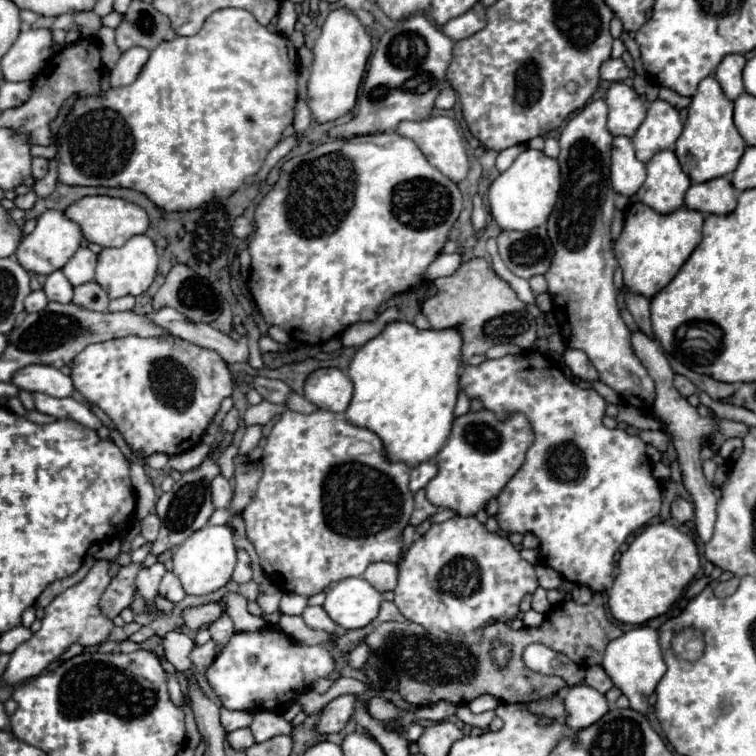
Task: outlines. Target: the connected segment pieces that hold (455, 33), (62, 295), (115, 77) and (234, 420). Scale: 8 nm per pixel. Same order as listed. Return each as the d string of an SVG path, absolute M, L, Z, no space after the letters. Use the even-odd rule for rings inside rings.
M476 3L470 11L466 11L464 15L458 15L454 19L450 19L444 27L442 33L446 33L450 39L460 41L466 39L470 35L474 35L476 31L480 31L486 25L486 9L482 3Z
M62 271L50 273L42 289L44 289L48 301L58 301L58 303L70 303L72 301L72 285L66 281Z
M130 47L128 51L124 51L120 55L116 67L110 71L110 85L112 87L130 85L130 81L134 81L138 77L138 73L142 71L146 57L150 57L150 51L142 49L142 47Z
M230 409L230 413L222 421L222 431L224 433L234 433L236 429L238 429L238 411L236 409Z

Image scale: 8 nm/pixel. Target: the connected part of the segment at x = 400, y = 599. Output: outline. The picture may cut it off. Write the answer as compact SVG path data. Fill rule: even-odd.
M456 515L444 523L434 523L420 539L412 543L400 563L400 577L394 589L394 603L400 613L422 625L434 637L468 635L484 629L490 621L510 621L518 615L518 605L526 593L534 593L538 579L534 567L520 557L520 551L502 535L490 533L476 517Z

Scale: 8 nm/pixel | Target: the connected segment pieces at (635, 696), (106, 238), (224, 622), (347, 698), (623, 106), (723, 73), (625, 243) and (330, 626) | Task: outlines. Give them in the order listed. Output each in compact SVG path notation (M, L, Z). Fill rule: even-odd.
M644 625L634 627L626 631L622 637L610 641L604 651L602 667L606 669L608 677L614 681L614 685L630 699L630 707L642 715L648 713L648 697L654 693L658 681L662 679L666 665L662 659L662 649L658 643L658 631Z
M106 195L82 197L80 201L72 203L66 209L66 217L70 217L72 221L78 221L78 225L82 225L84 239L90 243L98 243L100 247L122 247L130 237L146 233L148 229L148 215L142 207L126 199L106 197Z
M224 613L220 619L216 619L208 629L212 633L212 639L216 641L216 653L218 653L218 649L222 649L222 645L226 645L226 641L230 639L230 633L236 633L234 623L228 617L228 613Z
M340 695L334 701L330 701L320 713L318 731L322 733L342 731L354 713L354 703L356 703L356 695Z
M612 83L606 93L606 103L610 109L608 131L612 135L634 137L646 117L646 105L640 101L638 93L624 83Z
M726 55L716 67L716 79L730 101L734 101L738 95L744 93L744 85L742 85L744 65L746 65L744 55Z
M644 203L630 205L626 209L624 229L614 243L616 259L624 271L624 287L634 295L644 295L646 299L652 299L662 291L702 239L702 221L704 215L700 211L690 211L686 207L670 215L658 215Z
M308 605L308 607L304 609L304 613L302 613L302 619L306 621L306 625L310 625L310 627L314 627L314 629L324 629L324 631L328 631L328 633L334 633L334 629L338 627L338 625L328 617L328 613L326 613L322 607L318 607L318 605Z

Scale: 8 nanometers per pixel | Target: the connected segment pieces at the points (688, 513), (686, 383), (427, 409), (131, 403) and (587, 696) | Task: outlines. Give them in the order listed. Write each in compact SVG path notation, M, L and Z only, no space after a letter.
M676 497L674 503L672 503L672 507L670 507L670 515L678 523L686 523L686 521L690 521L694 517L694 507L692 507L690 501L686 501L682 497Z
M674 375L674 387L676 387L676 389L680 391L680 395L684 395L684 397L696 393L696 387L694 387L692 381L690 381L688 377L684 377L684 375Z
M406 321L386 325L378 337L356 351L348 367L354 395L344 413L346 419L374 431L390 463L400 461L412 469L430 461L450 435L460 389L460 349L462 337L458 329L422 331Z
M122 337L84 347L74 359L72 381L76 391L92 405L98 405L122 433L132 449L140 449L146 457L152 453L178 455L198 445L208 423L220 409L220 403L232 395L232 375L218 353L190 345L180 337Z
M586 683L570 687L564 695L564 705L568 711L566 725L574 731L594 725L608 713L606 697L596 689L590 689Z

